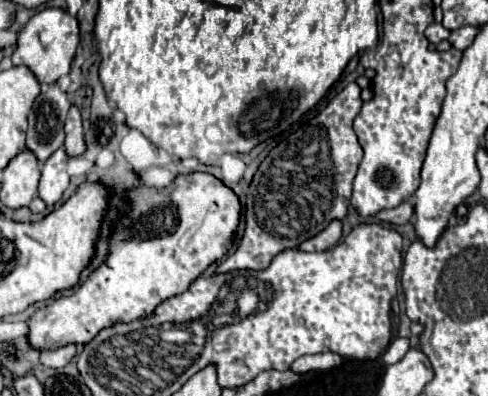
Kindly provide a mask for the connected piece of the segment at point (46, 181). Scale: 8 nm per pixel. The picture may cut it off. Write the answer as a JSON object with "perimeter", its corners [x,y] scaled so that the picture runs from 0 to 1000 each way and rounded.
{"perimeter":[[[117,376],[84,422],[80,497],[92,508],[96,523],[109,523],[125,508],[137,472],[141,472],[137,391],[129,376]]]}

